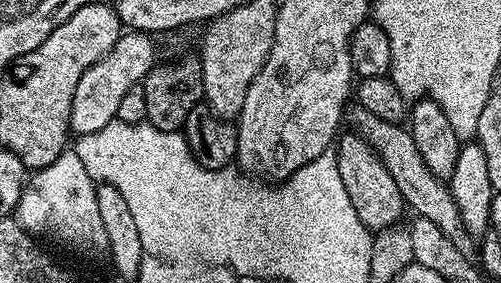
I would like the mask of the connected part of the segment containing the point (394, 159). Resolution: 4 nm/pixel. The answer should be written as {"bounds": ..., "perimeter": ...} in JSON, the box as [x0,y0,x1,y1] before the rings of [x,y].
{"bounds":[348,107,472,247],"perimeter":[[[361,107],[352,109],[348,113],[348,121],[354,124],[351,125],[353,132],[363,137],[378,152],[378,158],[384,163],[384,167],[388,167],[388,175],[392,175],[396,187],[400,187],[403,202],[409,208],[411,205],[417,216],[428,219],[430,223],[436,223],[452,239],[454,245],[466,247],[466,244],[471,244],[472,238],[460,219],[460,211],[456,207],[456,199],[450,194],[449,184],[436,177],[432,171],[428,171],[409,128],[396,123],[384,123],[384,119],[376,119],[376,115],[372,115],[372,111],[364,111]]]}

